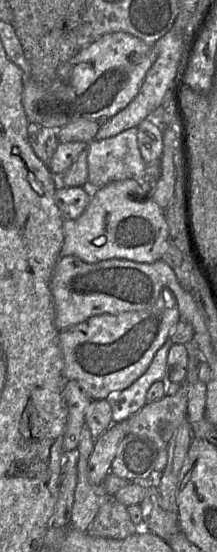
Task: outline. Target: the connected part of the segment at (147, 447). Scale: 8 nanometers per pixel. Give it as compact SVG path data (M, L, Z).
M127 434L119 444L110 472L129 480L147 478L155 468L159 448L145 435Z

